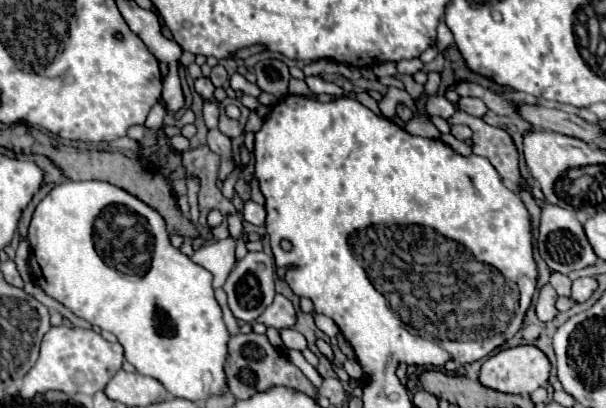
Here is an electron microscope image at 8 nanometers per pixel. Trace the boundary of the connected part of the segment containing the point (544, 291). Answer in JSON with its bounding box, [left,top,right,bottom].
[536,285,558,321]

